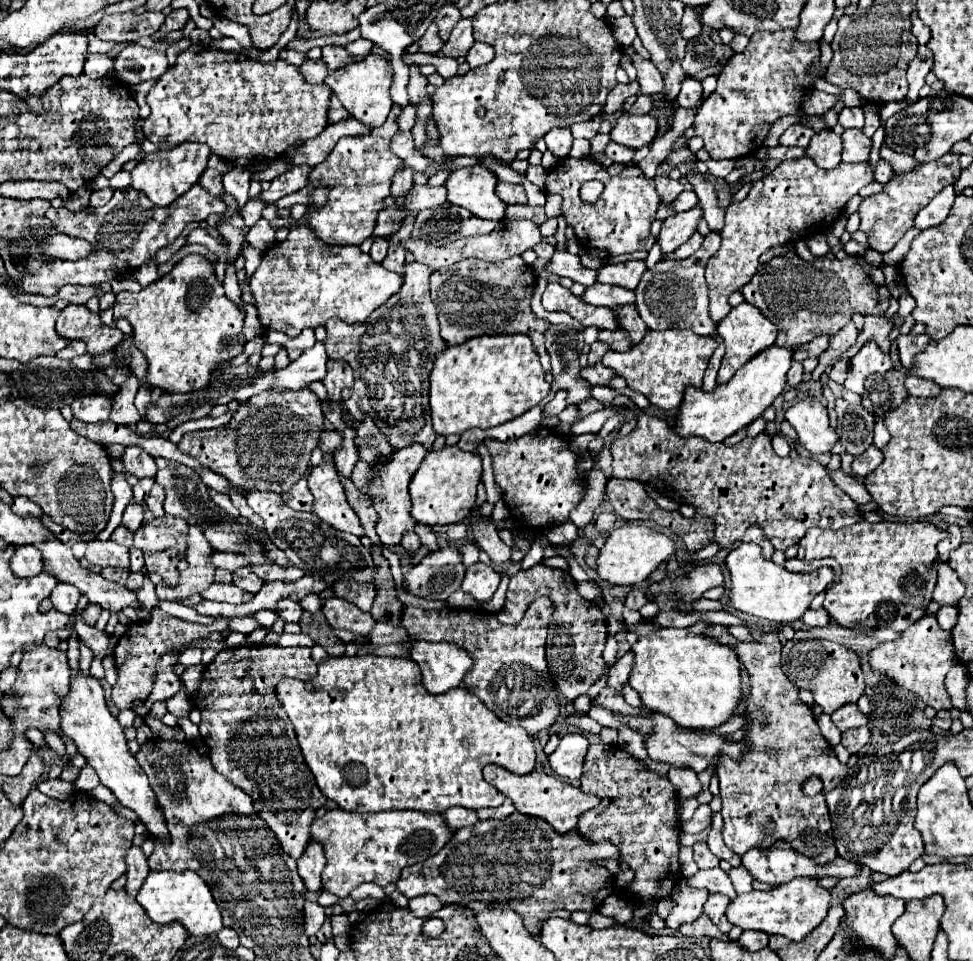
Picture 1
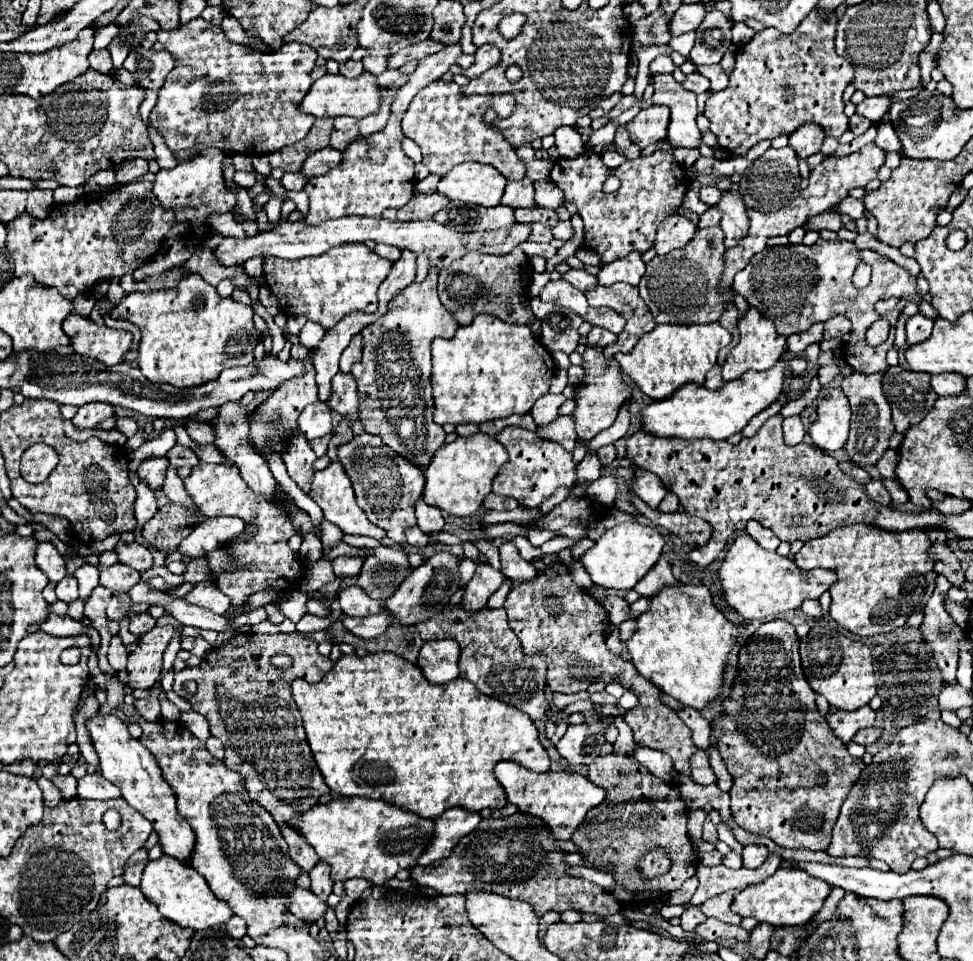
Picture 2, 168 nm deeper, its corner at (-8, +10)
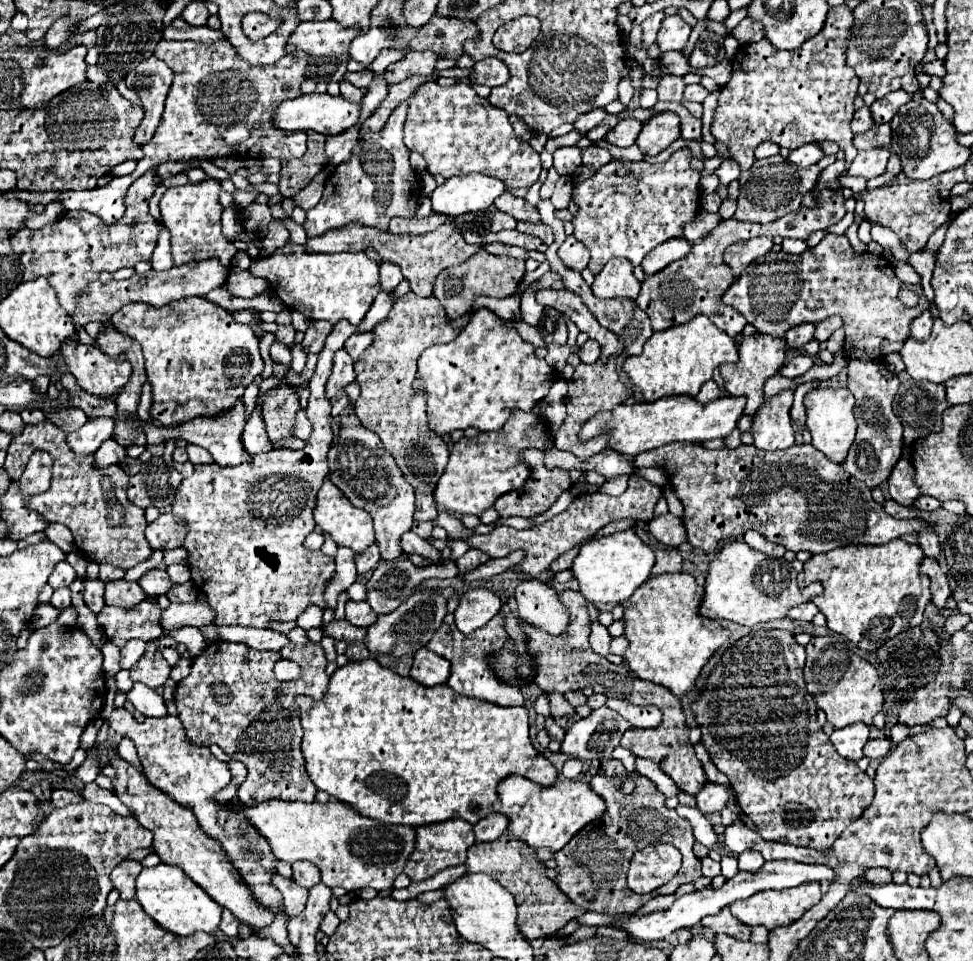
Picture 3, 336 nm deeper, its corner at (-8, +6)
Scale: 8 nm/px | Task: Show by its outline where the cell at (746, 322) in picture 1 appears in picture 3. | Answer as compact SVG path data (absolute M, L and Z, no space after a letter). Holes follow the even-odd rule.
M767 334L747 336L747 338L743 338L741 348L739 348L739 362L723 364L719 368L729 396L745 396L747 398L743 414L755 416L755 410L763 404L763 386L785 364L785 350L787 350L787 344L783 342L783 338L771 338Z

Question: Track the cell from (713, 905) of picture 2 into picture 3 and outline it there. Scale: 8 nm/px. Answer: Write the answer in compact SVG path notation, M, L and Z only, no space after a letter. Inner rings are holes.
M721 910L717 916L707 916L701 920L701 926L713 934L727 934L737 940L749 940L751 928L739 922L729 910Z

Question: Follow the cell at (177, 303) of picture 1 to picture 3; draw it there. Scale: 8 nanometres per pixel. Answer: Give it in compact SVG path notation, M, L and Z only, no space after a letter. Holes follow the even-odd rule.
M199 296L161 308L141 302L123 306L111 322L119 332L137 338L143 348L153 395L149 414L161 426L179 426L197 417L211 418L231 410L243 398L245 388L263 372L257 334L235 322L231 312Z

